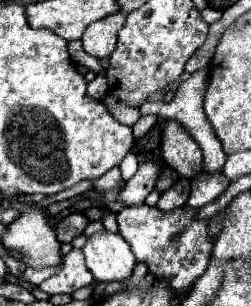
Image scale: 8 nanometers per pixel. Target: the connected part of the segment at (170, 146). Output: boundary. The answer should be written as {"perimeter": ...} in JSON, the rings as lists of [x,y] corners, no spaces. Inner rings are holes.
{"perimeter":[[[176,120],[168,122],[170,124],[166,124],[162,138],[162,156],[168,162],[168,166],[176,168],[180,176],[192,178],[198,174],[198,170],[202,170],[202,150],[196,144],[196,140]]]}

